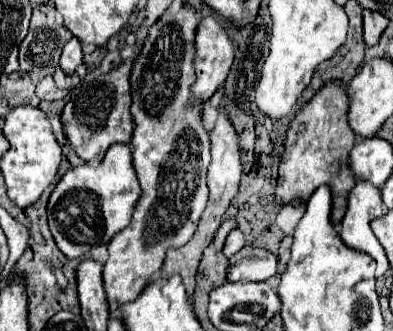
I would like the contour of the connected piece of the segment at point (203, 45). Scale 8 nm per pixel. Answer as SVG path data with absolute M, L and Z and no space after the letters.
M216 16L202 18L196 34L196 84L194 94L206 102L226 80L234 62L234 44Z

